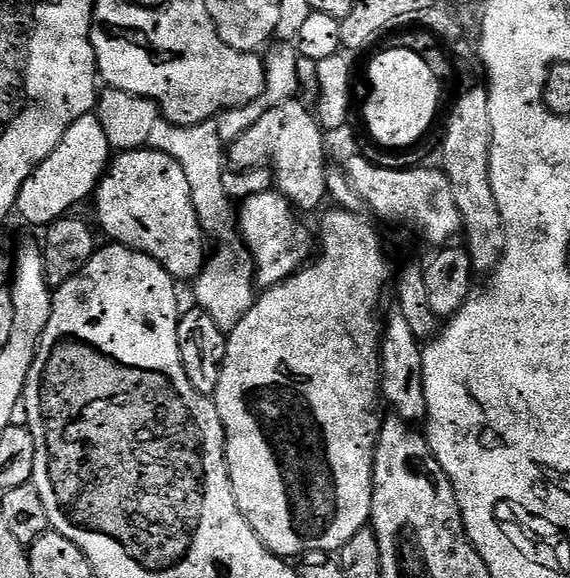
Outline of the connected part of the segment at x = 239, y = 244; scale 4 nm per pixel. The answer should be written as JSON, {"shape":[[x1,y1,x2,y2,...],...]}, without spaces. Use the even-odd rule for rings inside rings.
{"shape":[[161,118,152,127,147,146,150,150,161,151,165,155,171,156,183,168,187,176,187,182,191,185,191,200,195,206,196,215,199,216,201,229,210,237,215,236,217,238,217,251,214,254,212,251,208,255,205,267,201,270,200,276,192,283,192,286,193,294,197,297,196,305,199,309,207,312,207,316,211,316,211,320,215,320,215,324,219,324,221,330,228,332,235,329,239,320,243,320,243,316,247,316,247,312,254,304,255,267,253,256,250,254,240,233,236,209,223,186,223,176,226,173,225,142,221,140,221,130,218,122,219,120,214,118,195,126,174,126,168,120]]}

